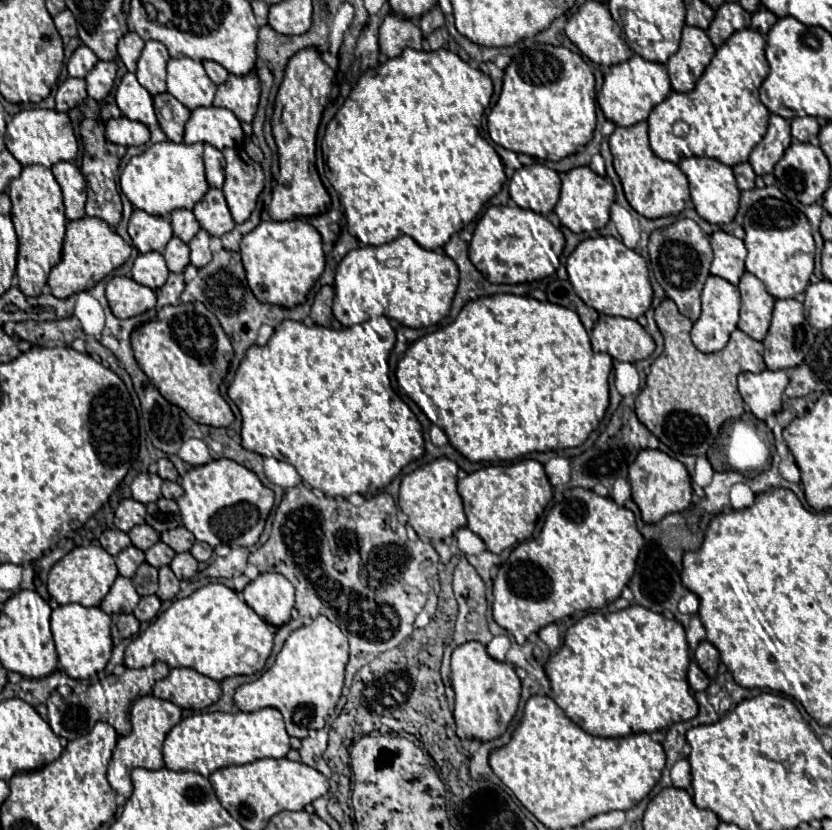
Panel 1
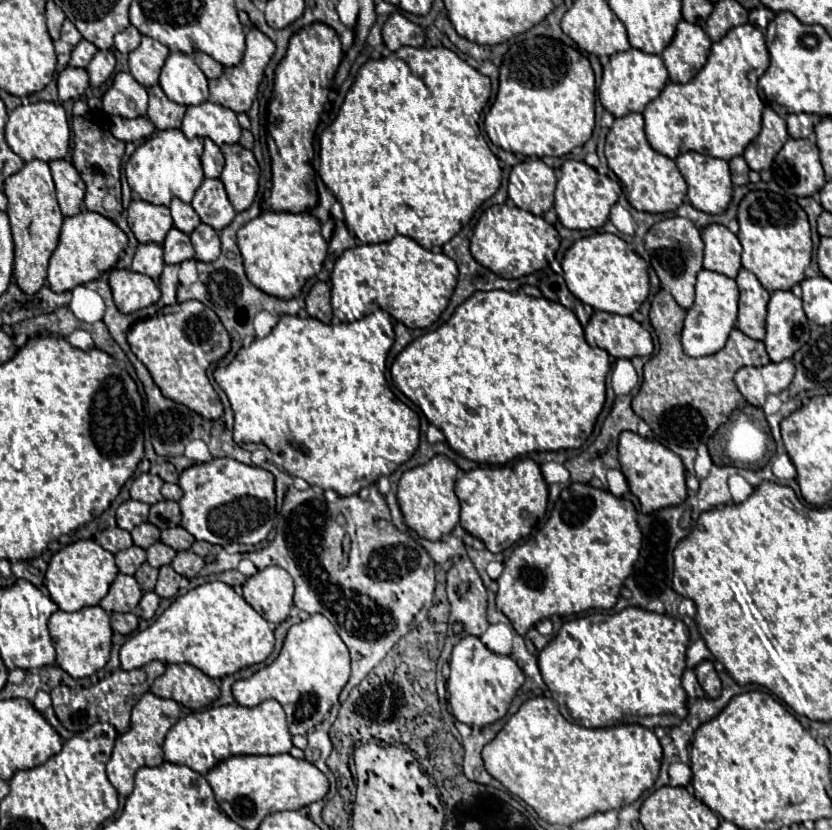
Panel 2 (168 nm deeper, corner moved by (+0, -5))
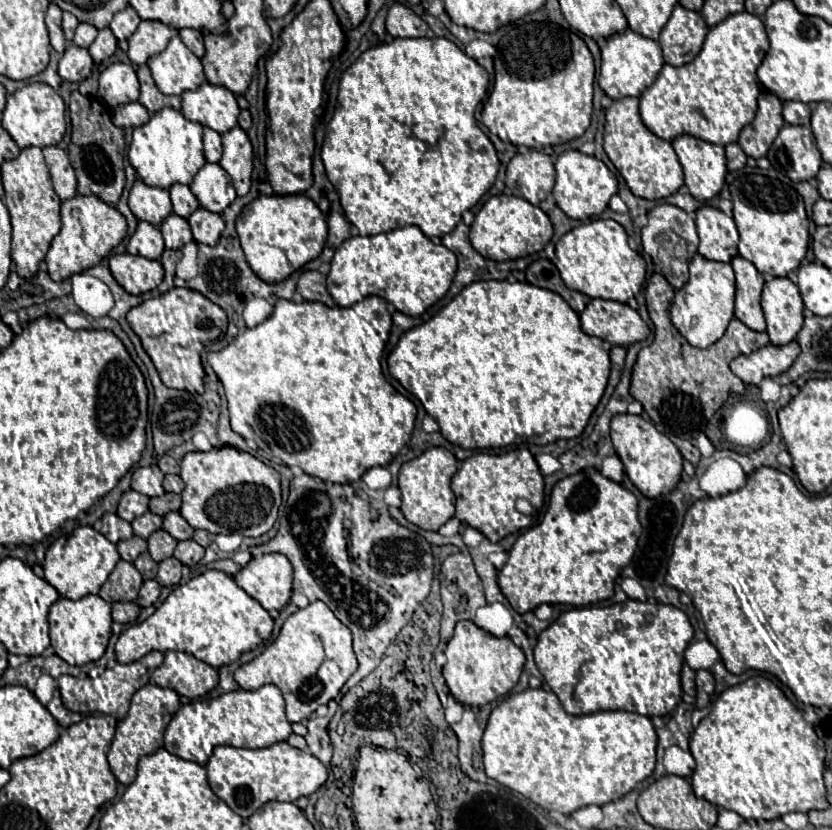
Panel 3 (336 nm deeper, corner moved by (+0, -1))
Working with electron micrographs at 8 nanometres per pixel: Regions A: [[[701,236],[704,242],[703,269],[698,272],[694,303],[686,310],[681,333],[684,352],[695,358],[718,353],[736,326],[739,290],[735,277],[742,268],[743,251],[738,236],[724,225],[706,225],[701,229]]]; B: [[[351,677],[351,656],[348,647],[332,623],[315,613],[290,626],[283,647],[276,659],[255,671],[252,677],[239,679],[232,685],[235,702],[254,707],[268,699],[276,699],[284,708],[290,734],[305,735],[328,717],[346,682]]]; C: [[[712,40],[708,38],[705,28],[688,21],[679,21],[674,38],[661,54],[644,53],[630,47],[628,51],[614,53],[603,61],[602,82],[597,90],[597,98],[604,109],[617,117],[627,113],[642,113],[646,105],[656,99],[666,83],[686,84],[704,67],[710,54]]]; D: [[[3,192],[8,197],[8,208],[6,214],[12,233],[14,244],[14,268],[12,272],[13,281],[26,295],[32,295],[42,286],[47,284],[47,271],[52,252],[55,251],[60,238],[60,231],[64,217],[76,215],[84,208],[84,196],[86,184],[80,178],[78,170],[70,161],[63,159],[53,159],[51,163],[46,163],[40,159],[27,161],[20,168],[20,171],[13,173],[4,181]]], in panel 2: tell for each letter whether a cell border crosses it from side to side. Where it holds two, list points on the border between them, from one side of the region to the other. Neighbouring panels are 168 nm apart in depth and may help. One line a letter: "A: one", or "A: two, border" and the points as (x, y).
A: two, border (703, 269), (715, 270), (734, 279)
B: one
C: two, border (661, 54), (660, 56), (668, 73), (669, 81)
D: two, border (48, 163), (58, 206), (64, 216)

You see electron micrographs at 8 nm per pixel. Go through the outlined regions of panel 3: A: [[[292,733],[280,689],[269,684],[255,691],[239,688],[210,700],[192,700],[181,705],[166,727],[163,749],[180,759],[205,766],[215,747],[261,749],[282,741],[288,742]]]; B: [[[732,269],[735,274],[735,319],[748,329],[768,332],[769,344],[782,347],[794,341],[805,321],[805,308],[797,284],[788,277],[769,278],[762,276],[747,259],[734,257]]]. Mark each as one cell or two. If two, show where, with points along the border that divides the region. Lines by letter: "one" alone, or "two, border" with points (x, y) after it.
A: one
B: two, border (766, 277), (760, 295), (760, 305), (766, 331)

